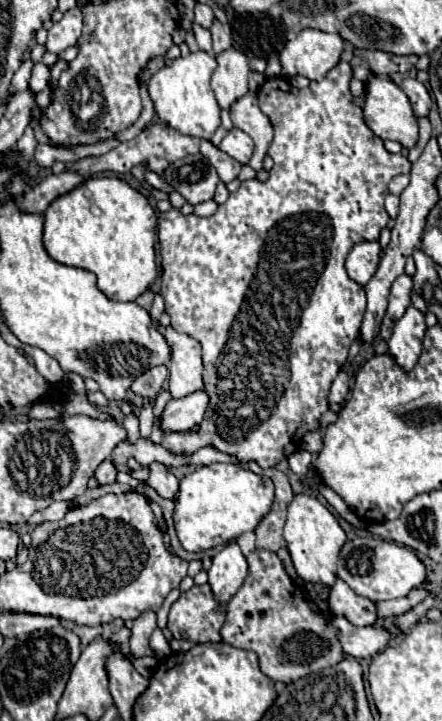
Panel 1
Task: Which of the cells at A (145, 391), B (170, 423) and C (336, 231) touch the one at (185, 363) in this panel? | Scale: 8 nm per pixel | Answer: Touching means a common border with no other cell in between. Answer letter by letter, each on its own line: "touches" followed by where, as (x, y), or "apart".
A: touches (168, 375)
B: touches (187, 394)
C: touches (200, 346)

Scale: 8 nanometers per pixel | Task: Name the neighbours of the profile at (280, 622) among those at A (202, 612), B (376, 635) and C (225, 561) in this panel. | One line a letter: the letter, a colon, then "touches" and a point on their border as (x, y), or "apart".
A: touches (223, 622)
B: touches (338, 636)
C: touches (243, 582)

